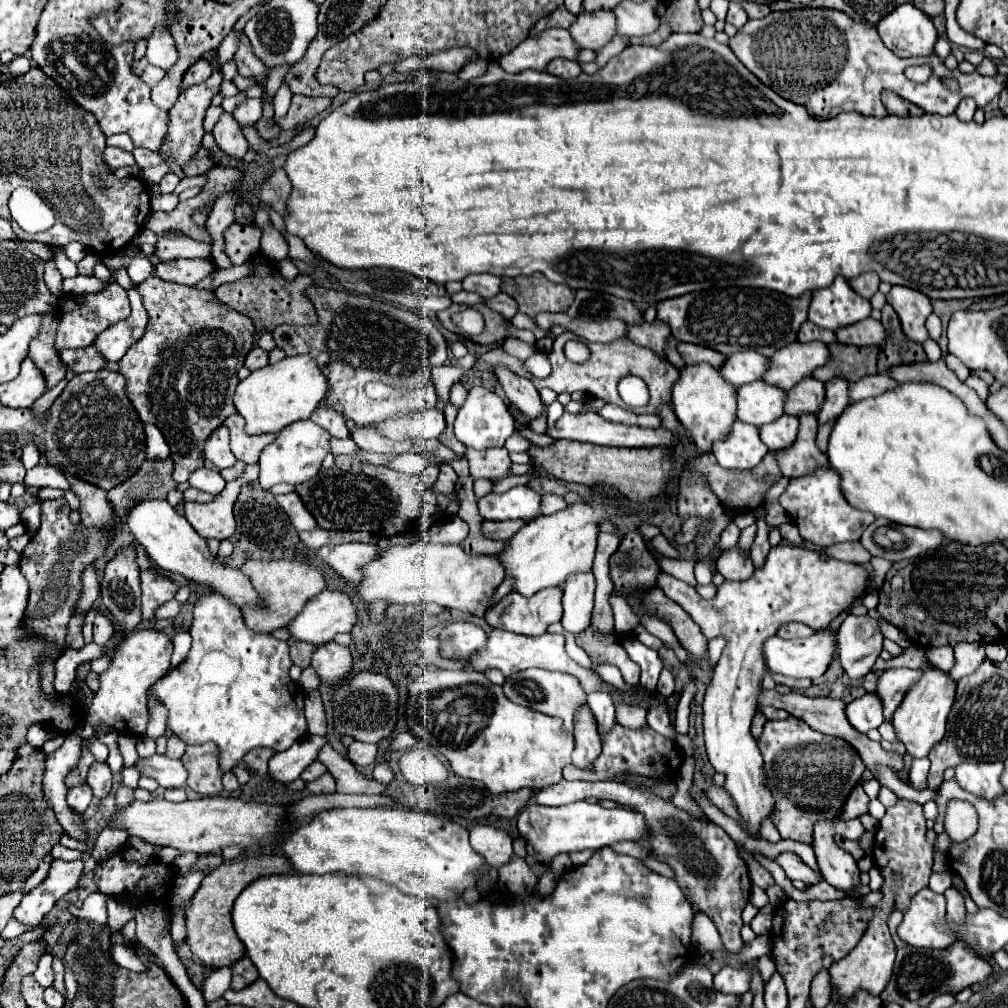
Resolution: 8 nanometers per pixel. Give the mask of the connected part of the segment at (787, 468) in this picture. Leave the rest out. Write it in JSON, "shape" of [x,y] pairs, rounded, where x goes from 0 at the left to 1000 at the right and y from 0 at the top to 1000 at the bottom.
{"shape":[[[796,411],[788,440],[780,446],[768,448],[772,464],[776,466],[776,472],[780,474],[798,472],[798,470],[804,470],[808,464],[819,460],[819,450],[815,450],[808,440],[810,427],[812,427],[810,411]]]}

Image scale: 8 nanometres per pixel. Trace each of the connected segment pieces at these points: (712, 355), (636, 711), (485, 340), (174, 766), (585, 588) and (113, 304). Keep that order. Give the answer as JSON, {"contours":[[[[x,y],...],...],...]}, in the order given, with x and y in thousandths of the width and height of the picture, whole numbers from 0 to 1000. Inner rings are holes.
{"contours":[[[[673,339],[673,351],[679,355],[681,361],[702,359],[708,365],[712,365],[714,359],[718,357],[718,353],[714,349],[708,349],[708,347],[702,347],[698,343],[690,343],[690,341],[679,341],[679,339]]],[[[609,696],[611,700],[611,716],[621,722],[637,722],[641,720],[641,704],[635,700],[623,700],[621,696]]],[[[474,302],[472,308],[480,313],[480,329],[476,333],[470,335],[470,339],[474,341],[492,341],[498,339],[502,335],[502,319],[494,310],[484,308],[480,302]]],[[[151,748],[147,752],[137,752],[133,762],[139,766],[139,770],[153,772],[161,782],[181,782],[185,778],[185,764],[181,756],[167,750]]],[[[571,569],[563,573],[560,581],[558,601],[558,621],[565,629],[575,629],[585,621],[585,611],[589,603],[589,571],[587,569]]],[[[111,280],[97,292],[62,292],[58,296],[58,306],[60,306],[60,321],[58,321],[58,331],[54,345],[63,347],[63,345],[85,345],[93,339],[93,335],[103,329],[107,323],[127,315],[129,312],[129,300],[125,294],[125,288]]]]}

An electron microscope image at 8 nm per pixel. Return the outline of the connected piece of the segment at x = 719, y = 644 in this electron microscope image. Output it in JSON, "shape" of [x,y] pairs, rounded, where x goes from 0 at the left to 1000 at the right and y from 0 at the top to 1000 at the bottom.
{"shape":[[[718,631],[706,633],[706,635],[702,637],[702,653],[704,653],[706,657],[710,657],[710,655],[714,653],[714,649],[716,649],[718,641],[720,641],[720,633],[718,633]]]}

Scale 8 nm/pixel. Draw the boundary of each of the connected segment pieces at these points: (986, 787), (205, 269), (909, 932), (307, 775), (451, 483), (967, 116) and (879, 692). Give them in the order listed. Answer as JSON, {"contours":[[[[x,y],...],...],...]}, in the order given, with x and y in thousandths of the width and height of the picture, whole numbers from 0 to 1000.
{"contours":[[[[954,756],[948,762],[948,776],[962,788],[968,788],[972,792],[984,794],[992,788],[996,788],[992,780],[992,768],[996,764],[994,756]]],[[[167,258],[159,260],[155,264],[155,272],[161,278],[175,280],[175,282],[185,282],[185,284],[194,284],[198,278],[208,274],[210,262],[206,258]]],[[[917,881],[905,891],[901,903],[897,905],[897,913],[891,919],[891,929],[909,940],[940,940],[944,931],[927,919],[927,915],[937,911],[937,907],[937,887],[929,887],[923,881]]],[[[313,754],[313,756],[310,756],[310,758],[308,758],[300,768],[298,768],[298,772],[300,772],[302,776],[308,776],[308,774],[315,772],[315,770],[317,770],[317,768],[321,768],[321,766],[323,766],[323,760],[321,760],[319,756],[315,756],[315,754]]],[[[438,460],[437,462],[437,472],[431,480],[431,488],[440,490],[440,492],[448,492],[448,496],[452,496],[452,476],[454,476],[452,468],[446,462]]],[[[956,97],[956,99],[952,101],[952,105],[948,107],[948,115],[950,115],[954,121],[962,121],[964,115],[966,115],[966,111],[968,111],[968,103],[966,103],[964,97]]],[[[883,663],[873,669],[873,675],[869,679],[869,685],[865,687],[871,690],[877,698],[877,714],[885,716],[885,708],[895,696],[899,685],[909,677],[909,673],[915,669],[915,665],[901,665],[901,663]]]]}

